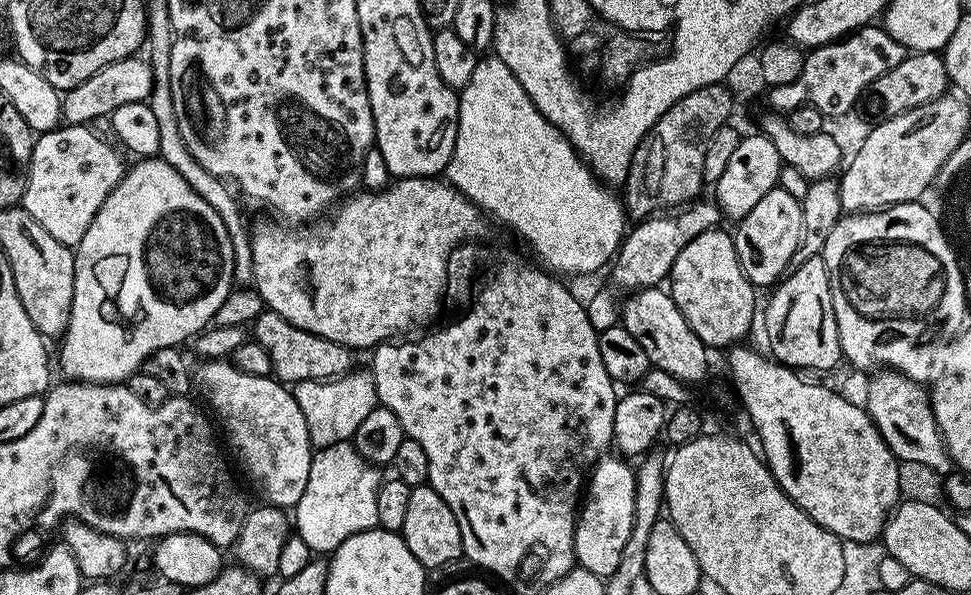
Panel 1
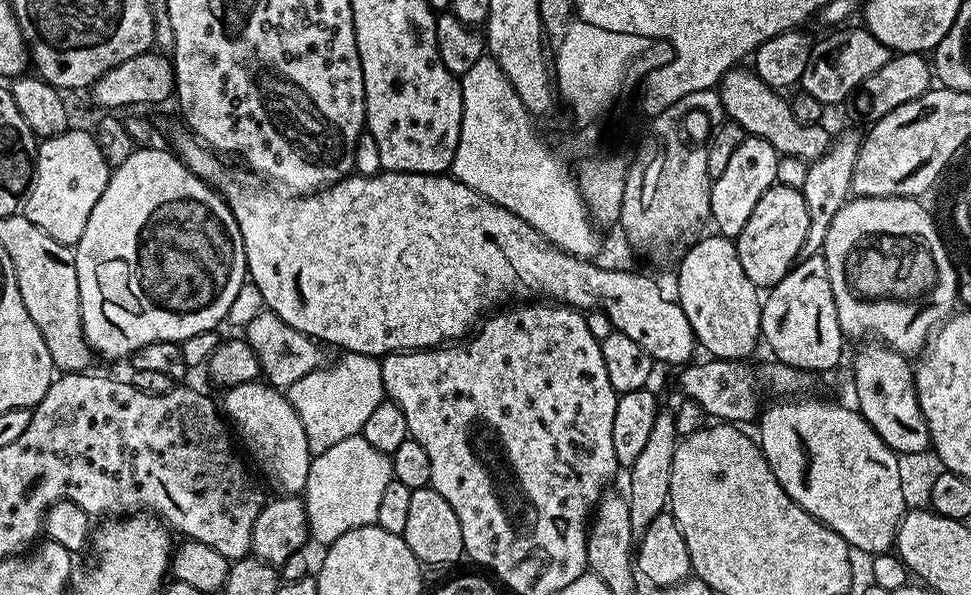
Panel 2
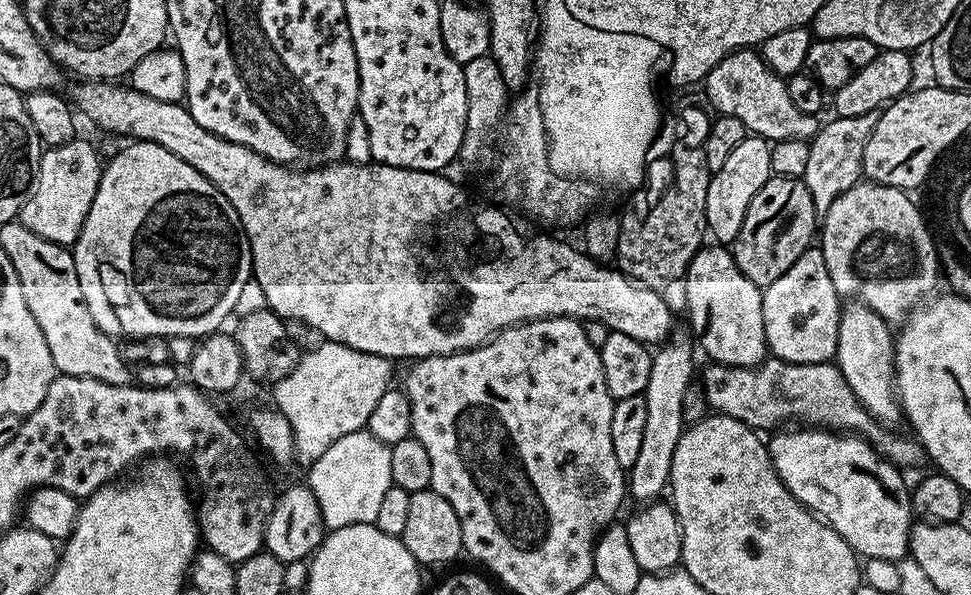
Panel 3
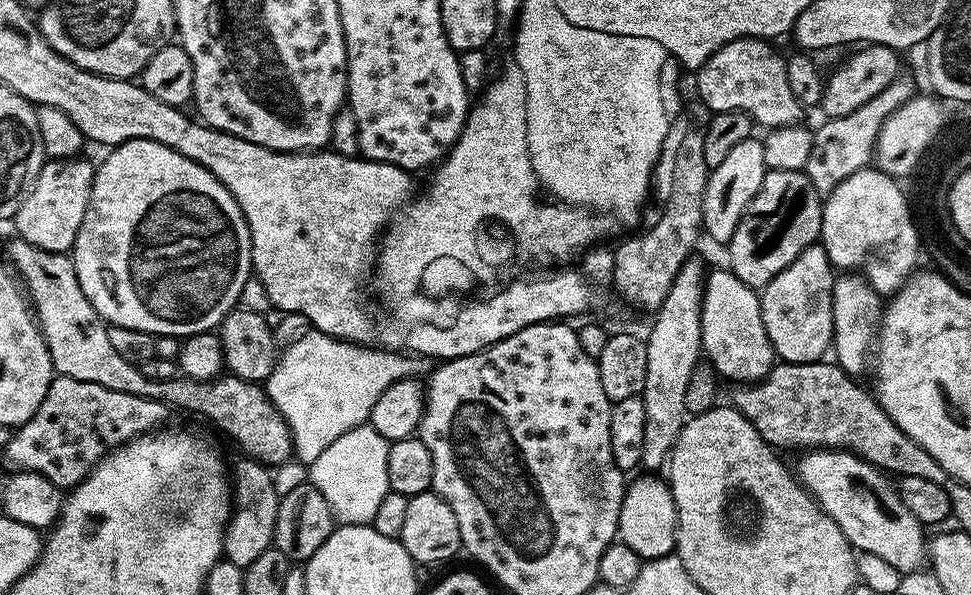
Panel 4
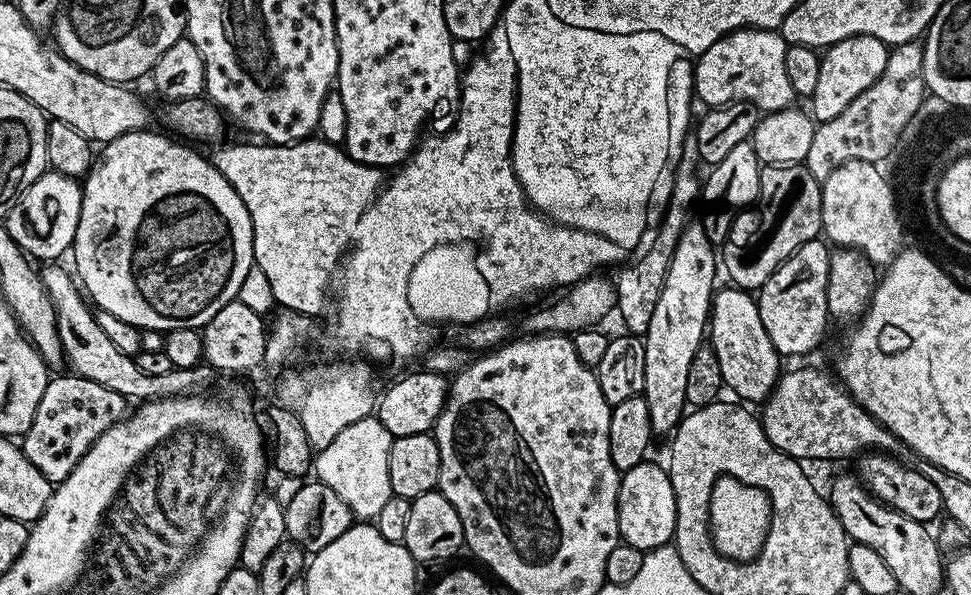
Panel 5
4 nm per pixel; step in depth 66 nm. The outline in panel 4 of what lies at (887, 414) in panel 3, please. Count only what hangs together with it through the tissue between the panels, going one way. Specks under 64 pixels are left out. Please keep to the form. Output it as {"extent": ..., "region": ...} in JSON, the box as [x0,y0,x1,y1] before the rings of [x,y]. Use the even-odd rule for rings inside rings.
{"extent":[832,274,882,378],"region":[[[840,274],[832,281],[832,348],[836,356],[835,363],[842,371],[853,378],[860,378],[870,368],[870,353],[873,351],[882,319],[882,297],[868,285],[868,281],[859,274]]]}

